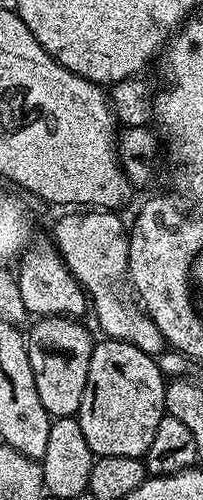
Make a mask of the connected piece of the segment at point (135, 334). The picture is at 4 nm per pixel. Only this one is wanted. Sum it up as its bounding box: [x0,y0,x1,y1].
[53,212,167,355]

